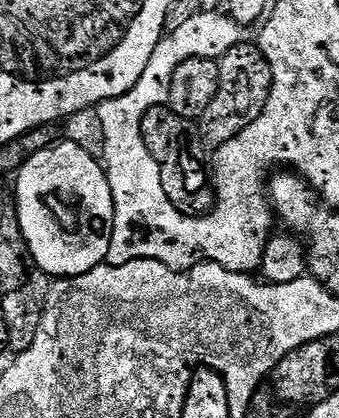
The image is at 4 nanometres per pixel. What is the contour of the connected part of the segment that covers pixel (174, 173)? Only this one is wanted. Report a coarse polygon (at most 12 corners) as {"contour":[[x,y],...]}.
{"contour":[[146,111],[142,139],[162,191],[187,217],[212,212],[193,122]]}

